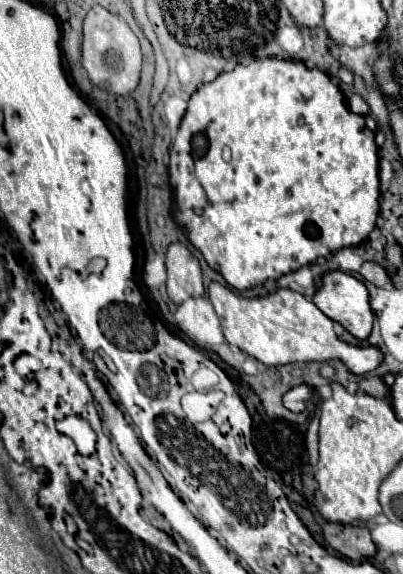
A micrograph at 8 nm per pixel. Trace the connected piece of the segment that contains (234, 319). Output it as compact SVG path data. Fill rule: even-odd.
M212 281L208 287L208 297L222 321L226 341L268 367L296 361L342 359L354 375L364 375L382 363L382 353L378 349L352 347L340 341L334 333L334 321L328 319L312 301L306 301L292 289L276 289L270 295L248 299Z

